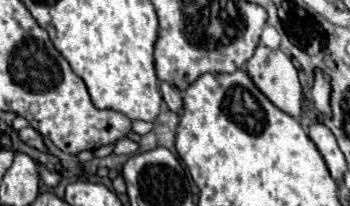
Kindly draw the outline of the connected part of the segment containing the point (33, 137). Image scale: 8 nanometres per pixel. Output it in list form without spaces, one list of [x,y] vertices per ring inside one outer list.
[[[25,126],[23,130],[19,130],[19,138],[21,138],[23,142],[27,142],[29,146],[41,150],[41,152],[47,152],[47,146],[45,146],[45,142],[43,142],[43,136],[41,136],[35,128]]]

